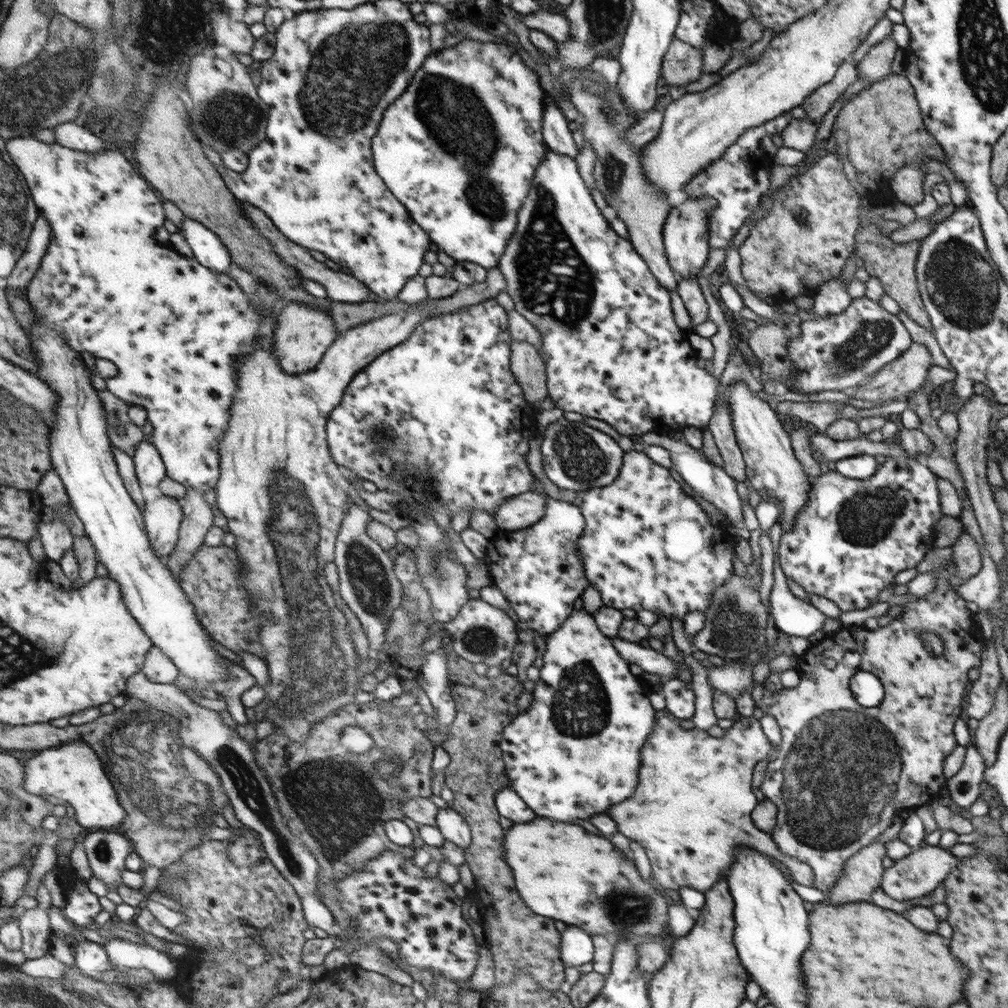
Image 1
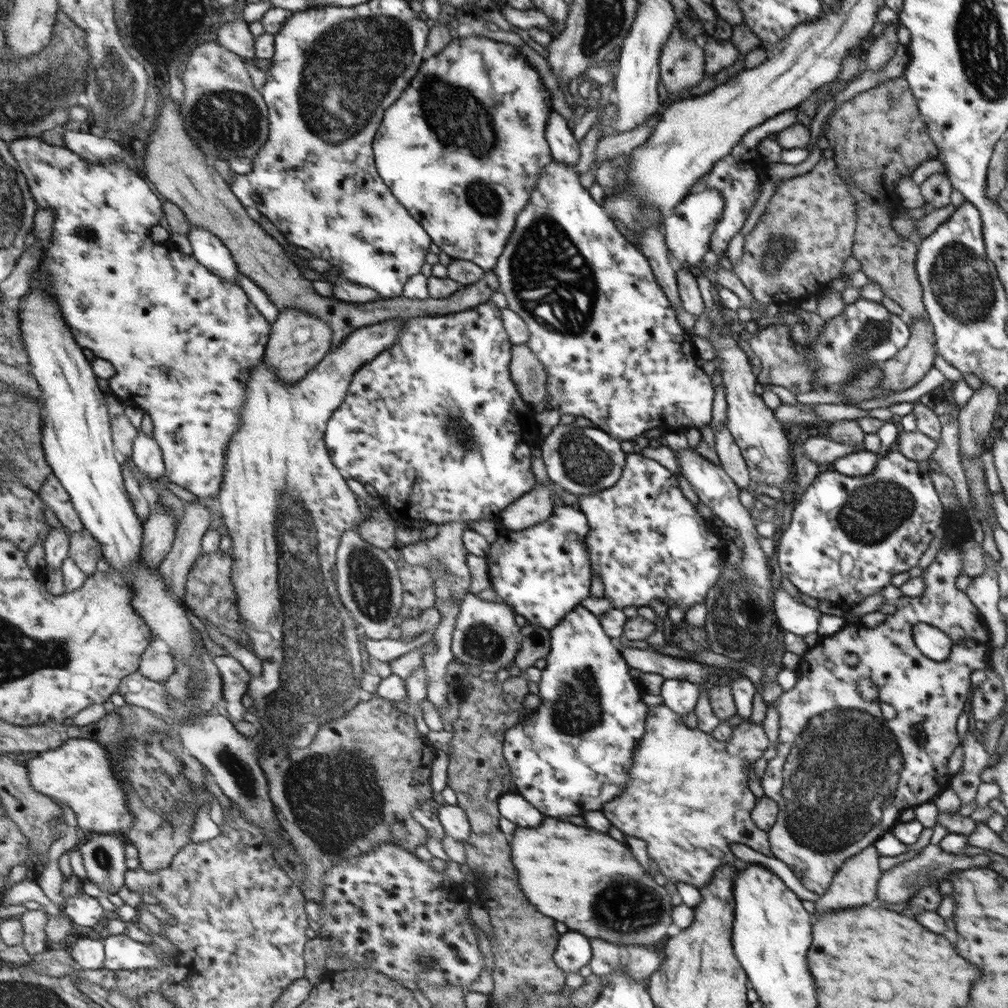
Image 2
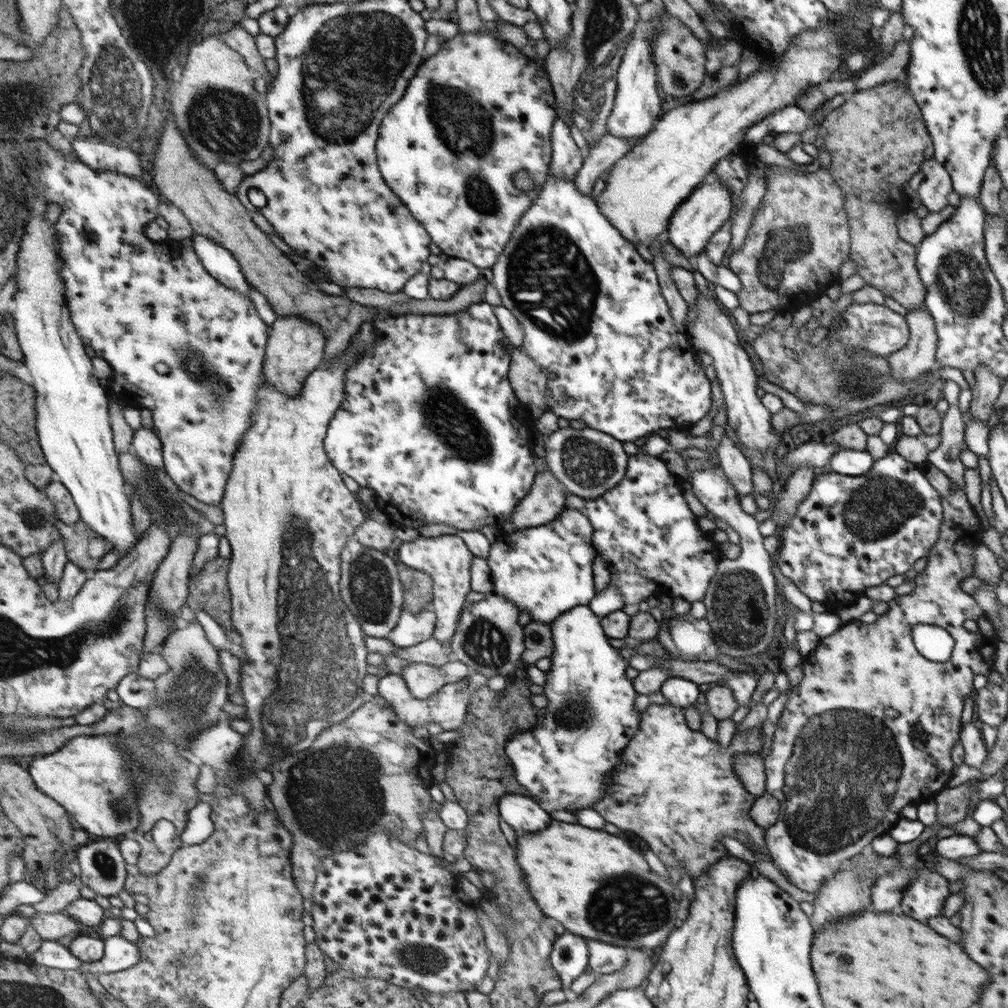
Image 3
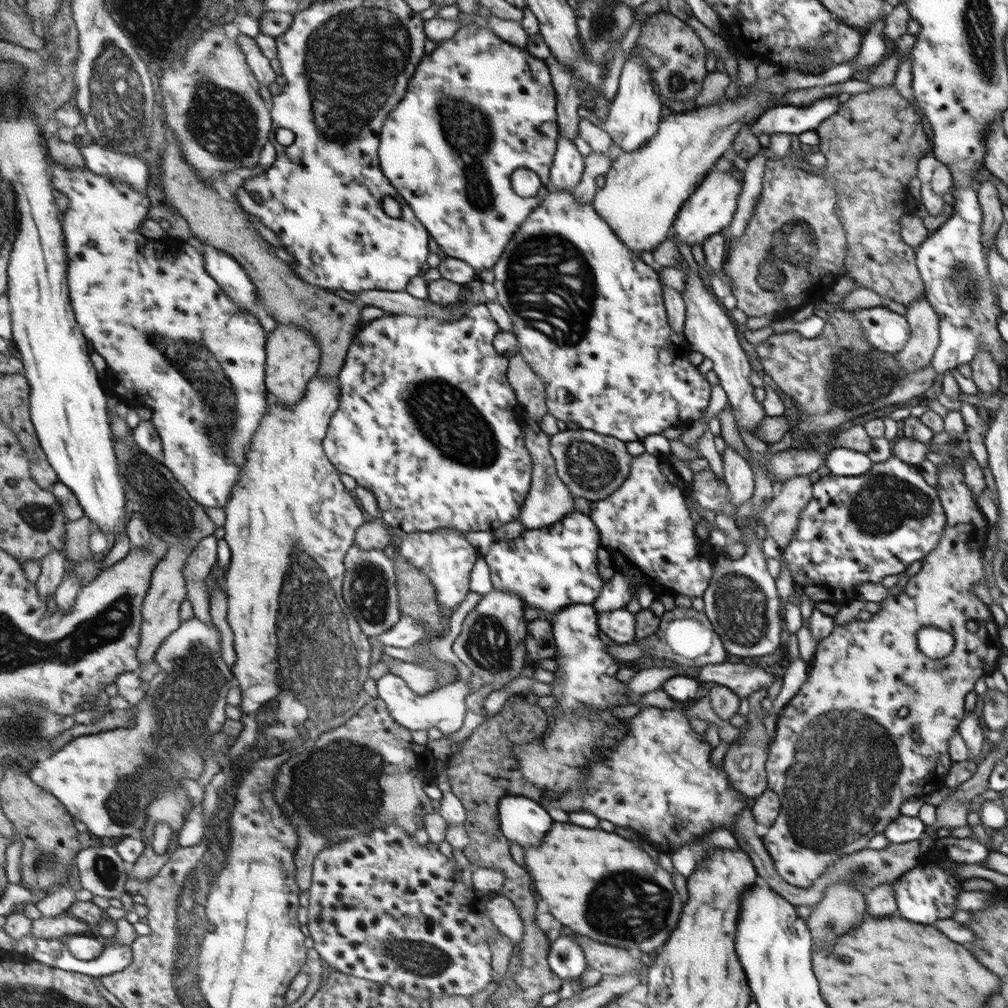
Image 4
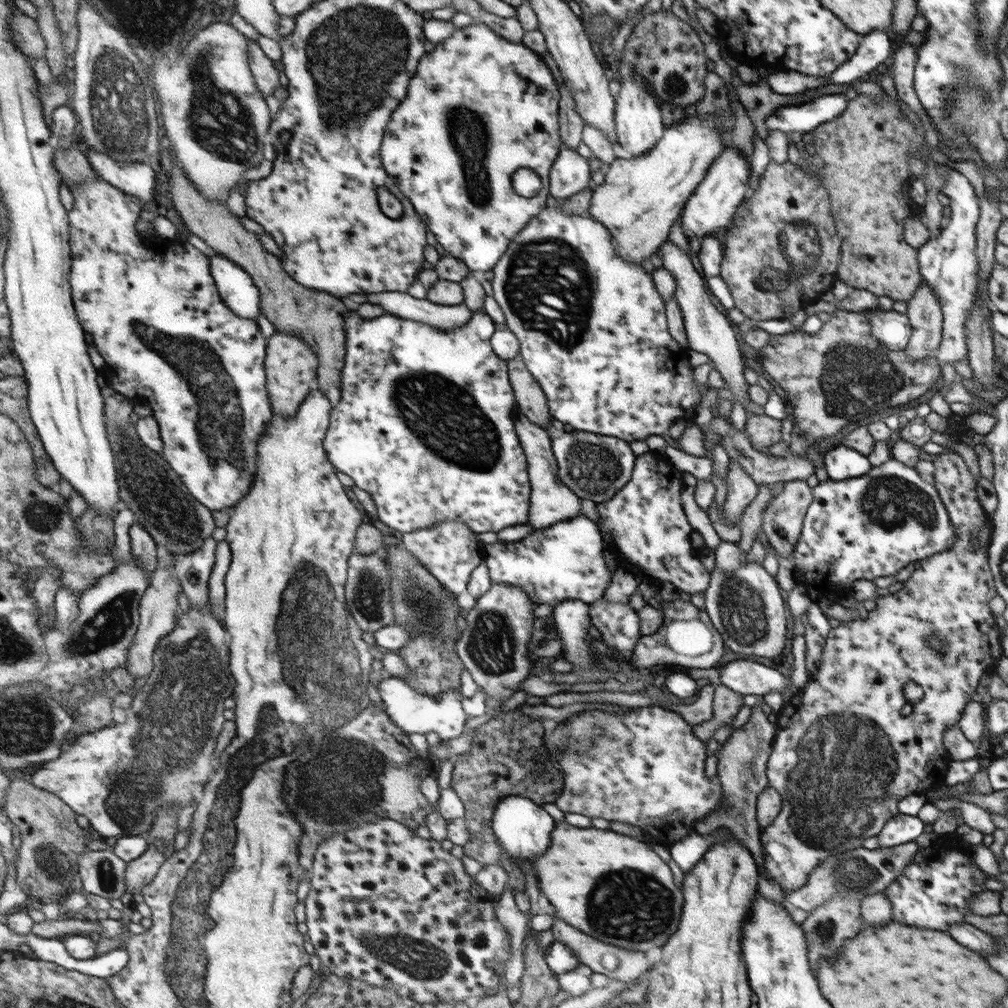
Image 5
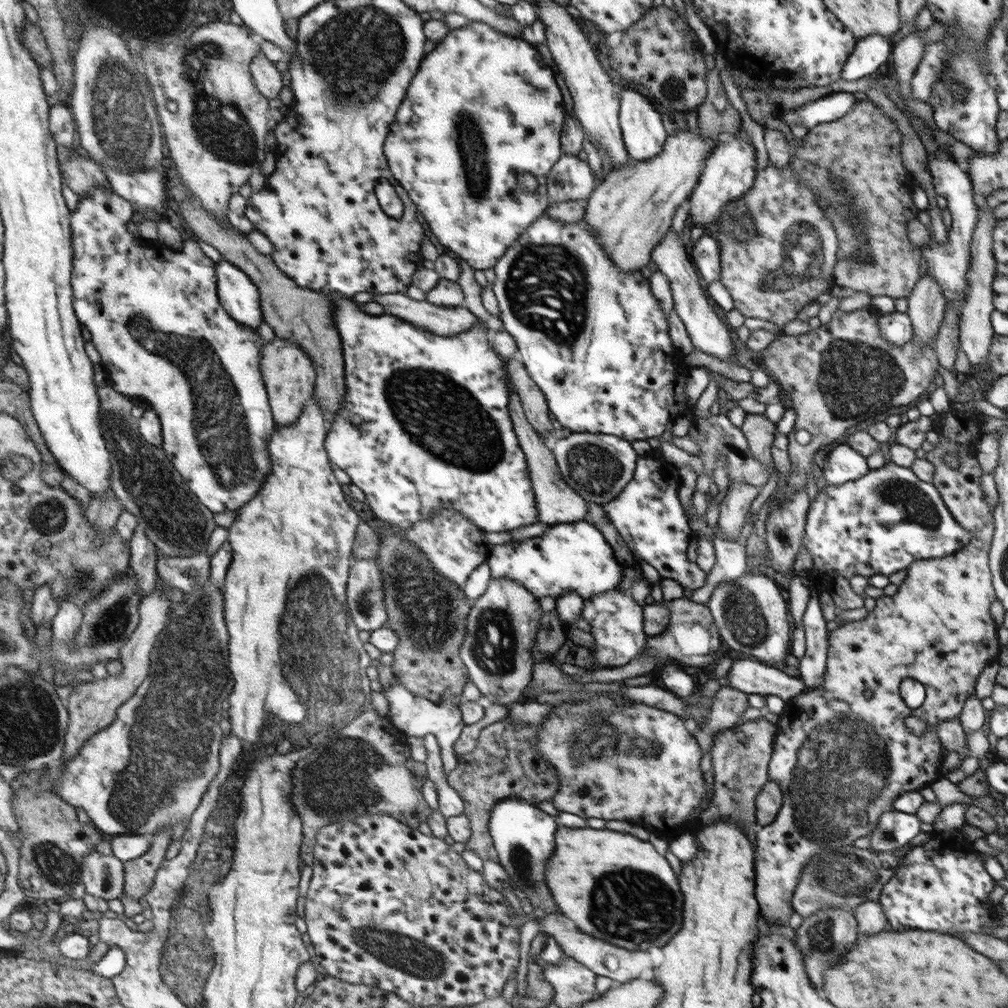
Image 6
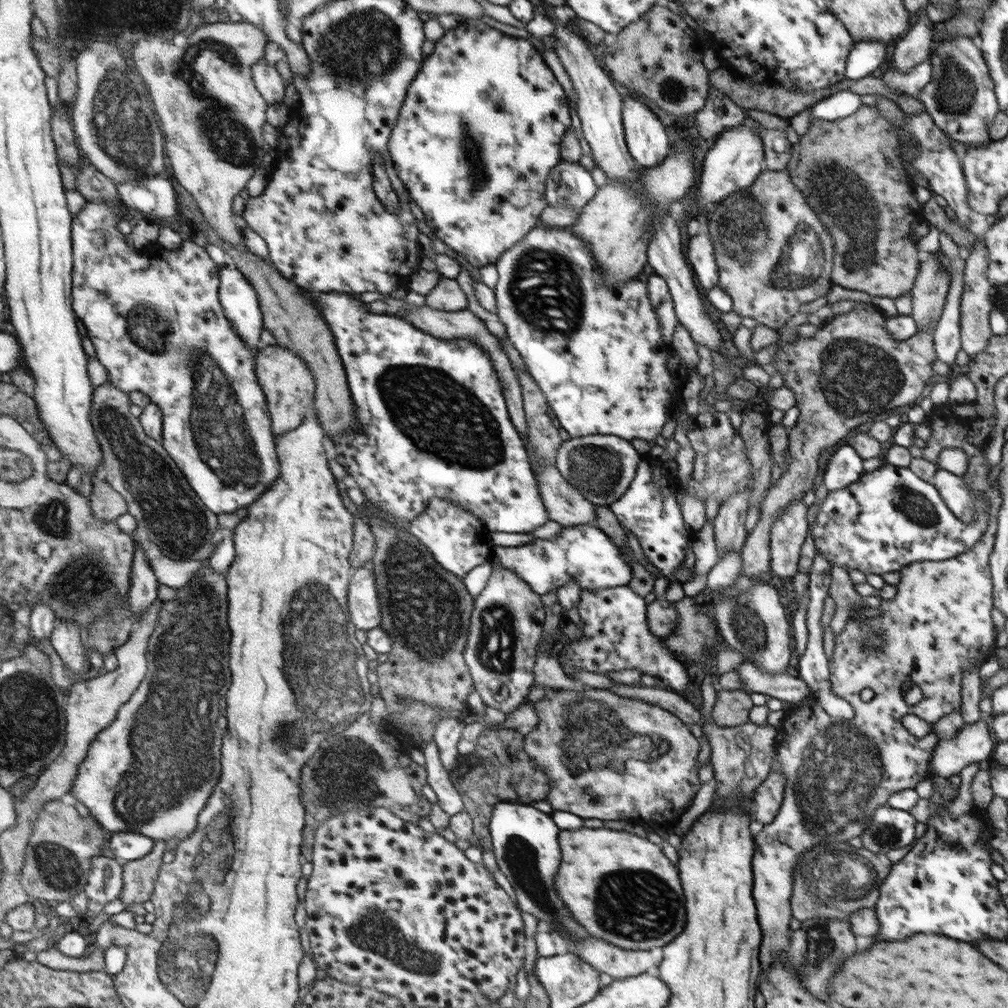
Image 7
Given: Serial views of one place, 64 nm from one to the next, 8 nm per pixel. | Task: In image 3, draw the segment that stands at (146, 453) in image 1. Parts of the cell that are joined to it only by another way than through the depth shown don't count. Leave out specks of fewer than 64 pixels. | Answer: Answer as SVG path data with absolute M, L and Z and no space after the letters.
M140 428L136 431L133 442L134 451L140 456L144 464L148 464L154 470L167 468L165 463L165 450L162 438L154 428Z

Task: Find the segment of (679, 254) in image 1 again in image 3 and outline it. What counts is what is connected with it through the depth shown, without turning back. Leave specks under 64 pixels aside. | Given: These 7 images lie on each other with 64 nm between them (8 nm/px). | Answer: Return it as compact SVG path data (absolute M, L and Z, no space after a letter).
M715 177L715 179L702 184L700 190L696 189L691 197L672 214L668 224L668 242L687 259L694 260L698 254L702 254L704 248L709 245L708 240L719 233L730 218L731 209L734 205L731 200L732 194L730 194L728 186L718 182L718 179L720 178Z

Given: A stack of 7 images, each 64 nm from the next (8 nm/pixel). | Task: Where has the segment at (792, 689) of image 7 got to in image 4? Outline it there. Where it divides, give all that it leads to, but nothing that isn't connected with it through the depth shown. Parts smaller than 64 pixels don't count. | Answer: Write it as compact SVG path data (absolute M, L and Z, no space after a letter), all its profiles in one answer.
M731 658L718 664L700 665L696 667L698 675L695 680L700 683L718 683L730 688L738 699L748 699L754 692L769 688L777 682L778 676L764 670L748 660Z

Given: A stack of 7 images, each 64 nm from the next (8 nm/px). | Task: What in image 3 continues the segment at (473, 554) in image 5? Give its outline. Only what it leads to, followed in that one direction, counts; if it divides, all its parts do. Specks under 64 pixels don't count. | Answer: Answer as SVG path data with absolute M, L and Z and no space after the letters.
M442 534L436 537L418 536L412 542L403 542L398 551L398 560L411 568L423 570L433 580L433 611L436 613L436 624L432 637L442 644L448 644L457 630L457 623L466 596L471 591L471 566L474 555L458 534Z

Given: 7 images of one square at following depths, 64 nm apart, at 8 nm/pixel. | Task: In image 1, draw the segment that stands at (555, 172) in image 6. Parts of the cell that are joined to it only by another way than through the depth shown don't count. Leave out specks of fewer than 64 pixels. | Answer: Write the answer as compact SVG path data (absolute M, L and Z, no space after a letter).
M552 96L544 97L544 138L552 151L576 157L578 148L572 140L572 132L568 128L568 120L564 118L564 114L556 108Z

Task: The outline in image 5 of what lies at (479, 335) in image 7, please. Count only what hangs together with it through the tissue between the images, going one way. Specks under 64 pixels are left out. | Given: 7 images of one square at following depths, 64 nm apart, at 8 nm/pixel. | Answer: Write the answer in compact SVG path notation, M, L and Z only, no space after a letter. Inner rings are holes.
M407 291L367 293L366 303L381 306L386 313L428 323L438 329L456 329L472 318L470 308L464 303L444 306L427 298L414 298ZM518 403L514 404L514 410L515 428L518 430L519 440L522 442L523 450L526 451L528 466L530 466L531 508L528 511L528 525L536 529L546 528L580 515L582 499L570 491L558 476L557 462L551 449L552 436L524 416Z

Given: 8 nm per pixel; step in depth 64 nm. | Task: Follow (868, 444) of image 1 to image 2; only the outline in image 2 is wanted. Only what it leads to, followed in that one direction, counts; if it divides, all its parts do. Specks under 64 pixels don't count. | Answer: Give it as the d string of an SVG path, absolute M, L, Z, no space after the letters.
M808 436L805 443L802 443L802 449L804 449L804 455L810 457L812 461L818 464L827 464L842 458L842 456L848 456L852 452L866 450L866 447L850 443L837 443L830 437Z

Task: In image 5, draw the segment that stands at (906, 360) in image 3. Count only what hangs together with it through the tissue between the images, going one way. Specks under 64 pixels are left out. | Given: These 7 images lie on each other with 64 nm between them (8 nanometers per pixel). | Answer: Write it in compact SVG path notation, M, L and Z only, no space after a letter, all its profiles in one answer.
M924 284L907 304L906 314L912 332L910 344L903 352L910 358L910 362L922 361L932 356L942 342L943 307L931 287Z

